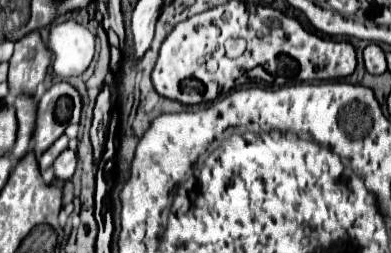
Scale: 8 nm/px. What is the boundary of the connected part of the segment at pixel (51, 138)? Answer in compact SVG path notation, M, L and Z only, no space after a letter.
M54 83L40 99L38 99L38 109L36 109L36 127L32 133L32 141L34 147L32 151L36 153L36 157L40 157L66 129L66 123L58 123L54 117L54 109L60 97L68 97L72 101L72 117L70 123L78 123L80 119L80 109L82 109L82 101L78 91L70 85L70 83Z

